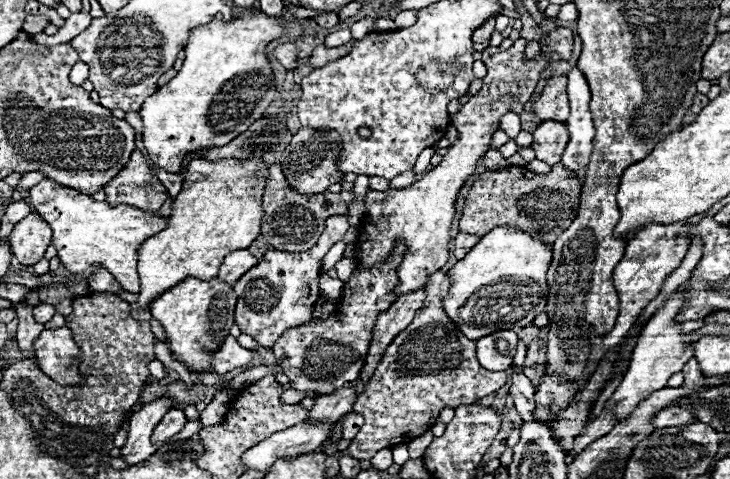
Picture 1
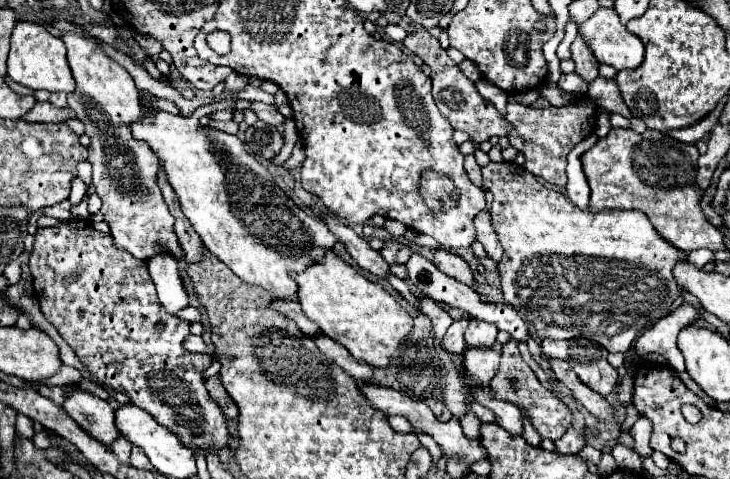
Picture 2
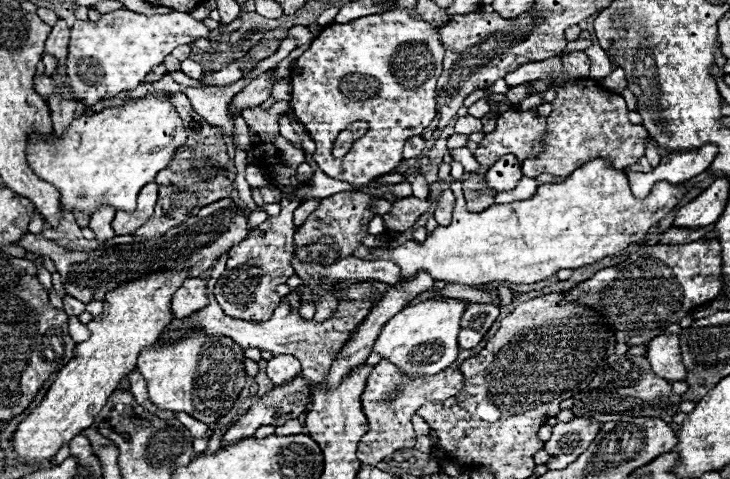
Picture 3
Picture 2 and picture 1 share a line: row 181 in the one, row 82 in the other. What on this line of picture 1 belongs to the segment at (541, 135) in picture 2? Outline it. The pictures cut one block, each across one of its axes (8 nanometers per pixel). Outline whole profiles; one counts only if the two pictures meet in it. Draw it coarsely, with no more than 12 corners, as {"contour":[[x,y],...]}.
{"contour":[[566,74],[550,76],[532,104],[540,120],[566,122]]}

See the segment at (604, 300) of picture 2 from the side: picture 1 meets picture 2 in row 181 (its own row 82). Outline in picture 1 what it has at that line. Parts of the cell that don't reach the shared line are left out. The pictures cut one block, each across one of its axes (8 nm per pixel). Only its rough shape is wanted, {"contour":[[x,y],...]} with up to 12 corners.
{"contour":[[488,46],[460,138],[408,188],[366,192],[356,262],[402,242],[396,298],[446,264],[458,190],[550,58]]}

